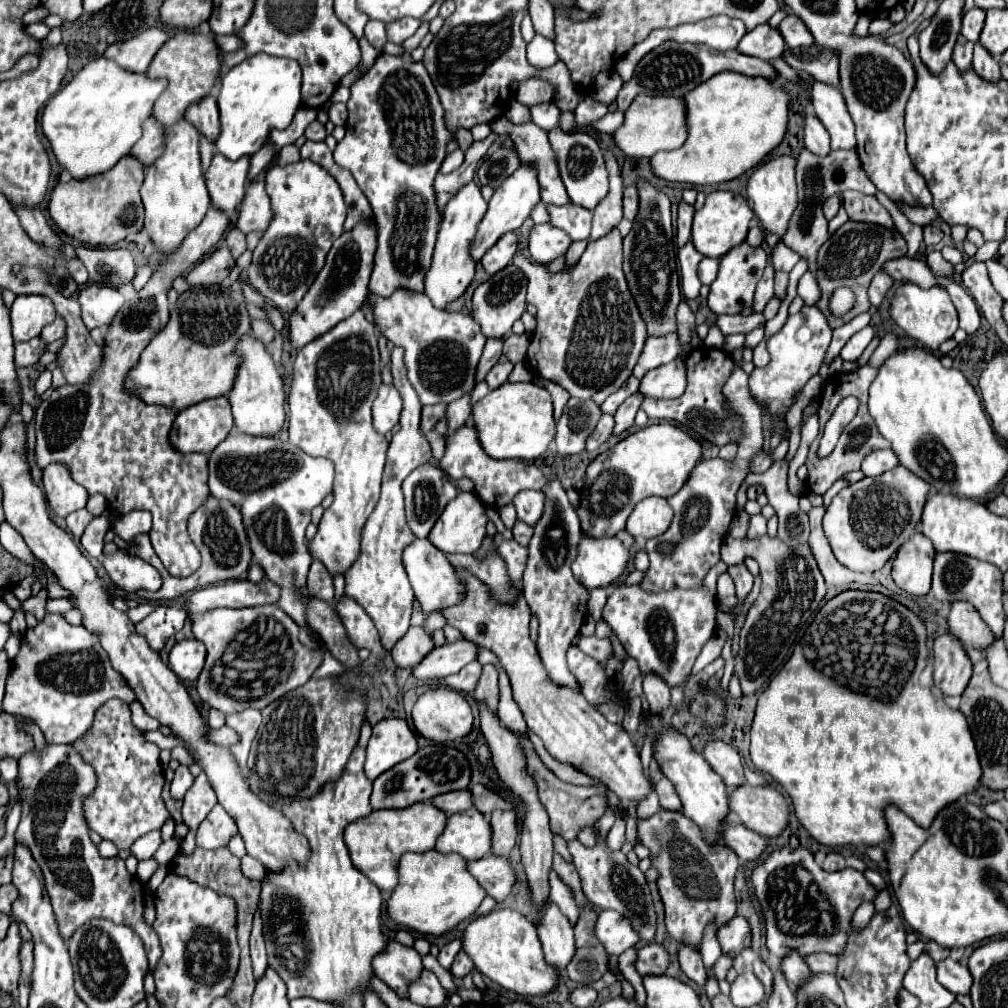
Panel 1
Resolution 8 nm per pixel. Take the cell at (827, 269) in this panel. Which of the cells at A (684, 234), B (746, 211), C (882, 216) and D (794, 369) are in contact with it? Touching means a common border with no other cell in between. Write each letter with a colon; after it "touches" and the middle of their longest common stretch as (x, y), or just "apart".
A: apart
B: apart
C: touches (872, 223)
D: touches (824, 315)

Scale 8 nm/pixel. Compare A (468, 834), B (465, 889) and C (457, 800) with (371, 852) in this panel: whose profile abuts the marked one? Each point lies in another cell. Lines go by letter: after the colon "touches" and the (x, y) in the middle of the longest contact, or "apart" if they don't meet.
A: touches (441, 832)
B: touches (398, 862)
C: touches (438, 808)

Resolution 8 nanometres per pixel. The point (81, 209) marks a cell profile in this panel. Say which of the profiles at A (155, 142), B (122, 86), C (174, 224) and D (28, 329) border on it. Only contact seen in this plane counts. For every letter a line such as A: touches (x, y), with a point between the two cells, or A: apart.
A: touches (137, 160)
B: touches (100, 173)
C: touches (141, 198)
D: apart

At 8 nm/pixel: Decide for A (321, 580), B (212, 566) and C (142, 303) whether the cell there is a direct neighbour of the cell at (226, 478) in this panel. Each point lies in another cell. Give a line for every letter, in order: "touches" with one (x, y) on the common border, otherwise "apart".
A: touches (306, 577)
B: touches (241, 516)
C: touches (207, 475)

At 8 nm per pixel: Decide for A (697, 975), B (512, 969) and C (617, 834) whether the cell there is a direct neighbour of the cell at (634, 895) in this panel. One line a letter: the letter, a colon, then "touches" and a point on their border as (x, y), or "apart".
A: apart
B: apart
C: touches (607, 838)

